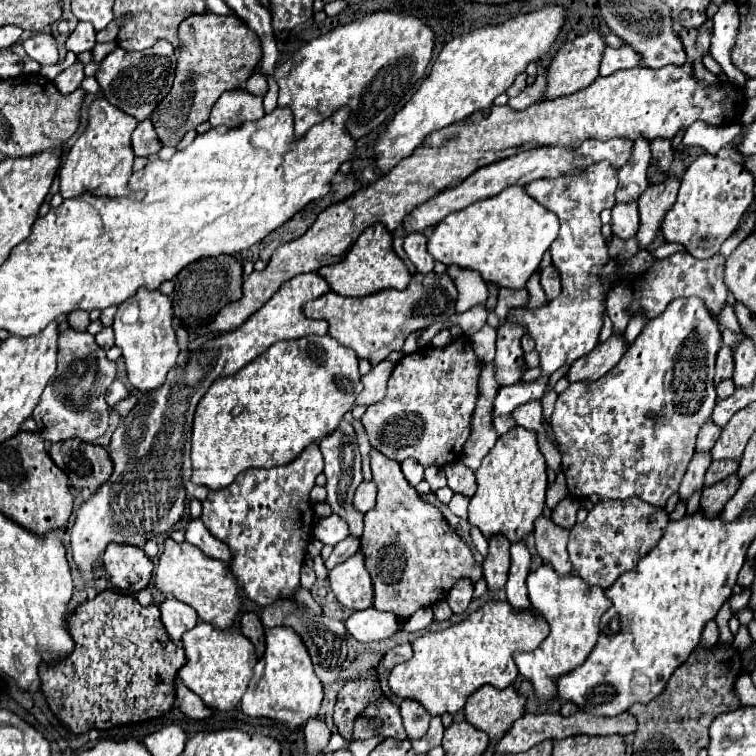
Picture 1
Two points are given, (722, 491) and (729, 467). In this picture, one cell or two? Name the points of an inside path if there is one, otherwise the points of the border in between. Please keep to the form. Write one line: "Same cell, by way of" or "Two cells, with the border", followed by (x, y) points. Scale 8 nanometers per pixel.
Two cells, with the border (704, 487), (712, 486), (713, 484), (720, 482), (721, 480), (725, 480), (725, 478), (728, 478), (729, 476), (731, 476), (731, 474), (737, 473)

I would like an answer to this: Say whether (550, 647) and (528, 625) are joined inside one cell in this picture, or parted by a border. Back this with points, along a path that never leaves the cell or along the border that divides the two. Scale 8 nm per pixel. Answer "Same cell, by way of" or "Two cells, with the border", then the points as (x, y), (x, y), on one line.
Two cells, with the border (520, 675), (513, 654), (518, 651), (535, 650), (549, 635), (549, 627), (545, 619), (538, 617), (530, 609)

